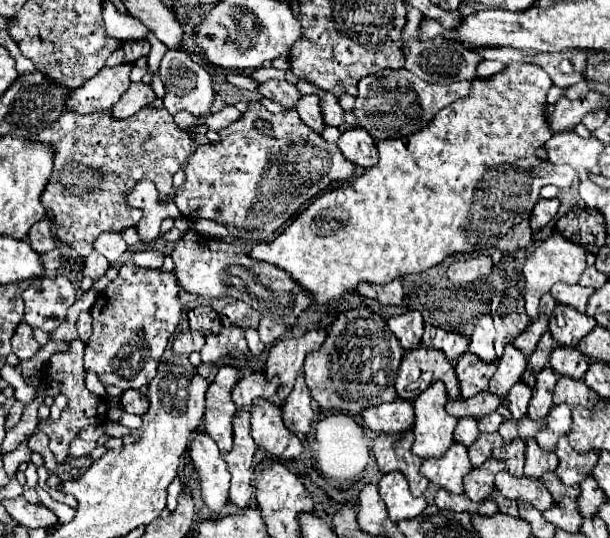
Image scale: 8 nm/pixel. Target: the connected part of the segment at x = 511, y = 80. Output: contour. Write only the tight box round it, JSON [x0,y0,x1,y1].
[251,62,579,304]

